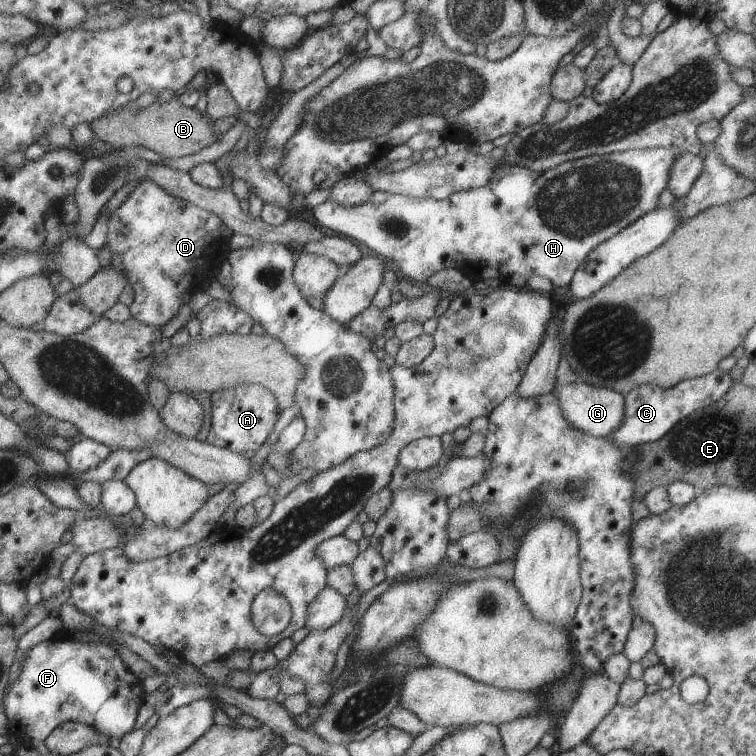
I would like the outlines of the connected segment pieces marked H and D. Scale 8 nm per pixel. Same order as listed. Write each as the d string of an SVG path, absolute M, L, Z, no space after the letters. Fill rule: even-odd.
M650 148L645 150L626 150L621 152L611 152L604 155L591 155L567 162L561 162L556 167L549 168L545 172L535 172L529 170L525 166L517 166L517 164L499 164L497 168L493 166L493 174L489 178L489 182L485 186L479 188L471 188L471 190L463 190L450 194L447 198L435 200L432 198L412 198L407 195L388 195L383 202L366 202L360 205L351 205L349 207L343 204L337 204L333 200L325 200L323 203L310 208L311 214L316 221L317 226L349 236L361 244L365 244L367 248L373 250L379 257L391 259L391 262L398 268L400 276L408 278L415 282L425 282L427 278L438 270L443 268L454 268L468 277L473 282L482 282L486 278L497 278L506 281L511 274L519 274L527 279L530 276L542 276L547 278L552 286L567 286L569 280L573 276L573 272L584 262L588 252L596 247L600 242L607 240L610 236L617 234L644 214L651 212L657 206L657 198L661 194L661 190L667 186L669 180L669 168L673 164L673 160L680 155L677 148Z
M142 180L135 184L125 200L110 213L106 230L109 250L121 255L119 260L127 272L128 283L136 289L136 296L128 306L130 317L158 329L170 321L183 304L181 299L183 292L192 291L193 294L213 279L214 272L217 271L221 262L218 257L220 248L228 241L225 234L221 232L225 228L228 227L212 212L169 196L165 190L161 190L149 180ZM124 228L127 234L120 233Z

